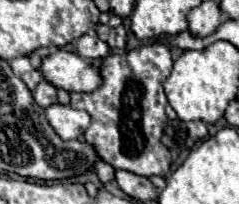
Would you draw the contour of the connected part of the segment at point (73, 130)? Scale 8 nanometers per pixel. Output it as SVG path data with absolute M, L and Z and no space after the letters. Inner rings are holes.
M63 104L49 106L45 110L45 116L61 140L75 140L75 138L83 136L83 132L91 124L91 116L87 112L75 110L71 106L63 106Z

